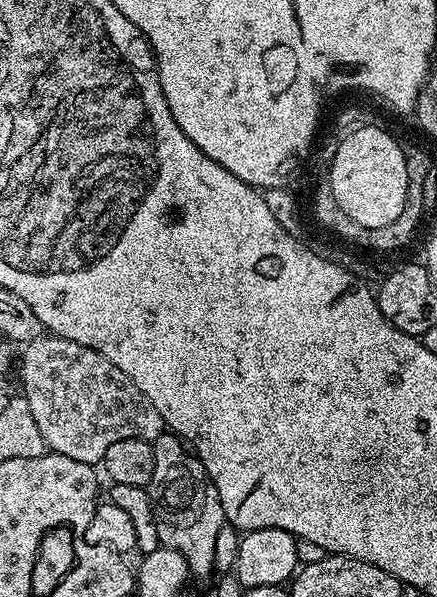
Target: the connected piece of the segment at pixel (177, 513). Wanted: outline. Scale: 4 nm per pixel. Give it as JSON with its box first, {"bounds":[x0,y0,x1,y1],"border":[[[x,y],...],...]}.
{"bounds":[149,433,225,576],"border":[[[164,433],[154,440],[153,446],[155,460],[149,494],[155,510],[157,537],[162,546],[177,549],[185,557],[192,576],[207,575],[216,570],[217,533],[225,526],[221,497],[205,465],[178,435]]]}

